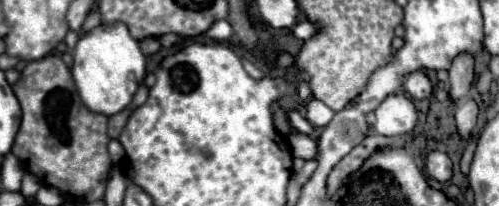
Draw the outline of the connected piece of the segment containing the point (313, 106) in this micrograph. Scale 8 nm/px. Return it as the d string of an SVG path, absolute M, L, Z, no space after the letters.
M311 99L307 103L307 121L313 125L313 127L325 127L331 119L333 119L335 111L329 109L323 101L317 101L317 99Z

